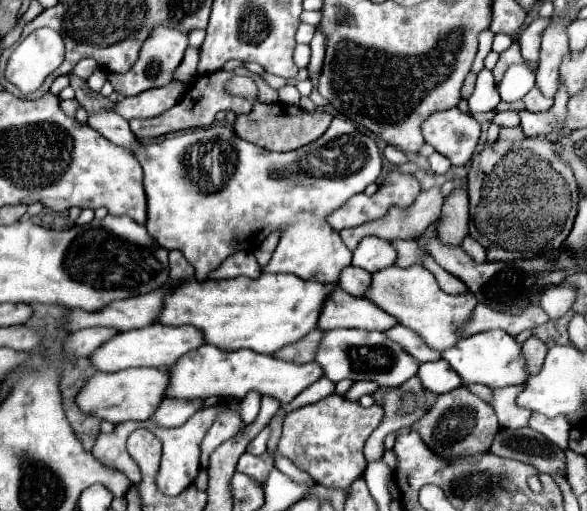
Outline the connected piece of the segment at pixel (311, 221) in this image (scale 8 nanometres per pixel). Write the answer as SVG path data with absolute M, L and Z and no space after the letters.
M113 113L89 115L87 125L97 129L109 141L129 149L143 167L147 193L147 231L165 249L179 249L195 267L195 279L205 281L207 275L219 267L229 255L252 246L252 239L265 239L273 229L281 229L281 239L263 272L293 273L301 279L315 279L319 283L333 283L339 279L343 267L351 265L351 251L341 241L339 233L329 227L325 215L341 207L351 195L361 193L369 183L381 175L383 163L375 141L363 135L353 121L333 117L329 129L313 143L289 151L275 153L239 139L229 127L205 127L161 143L139 143L131 133L129 123Z

